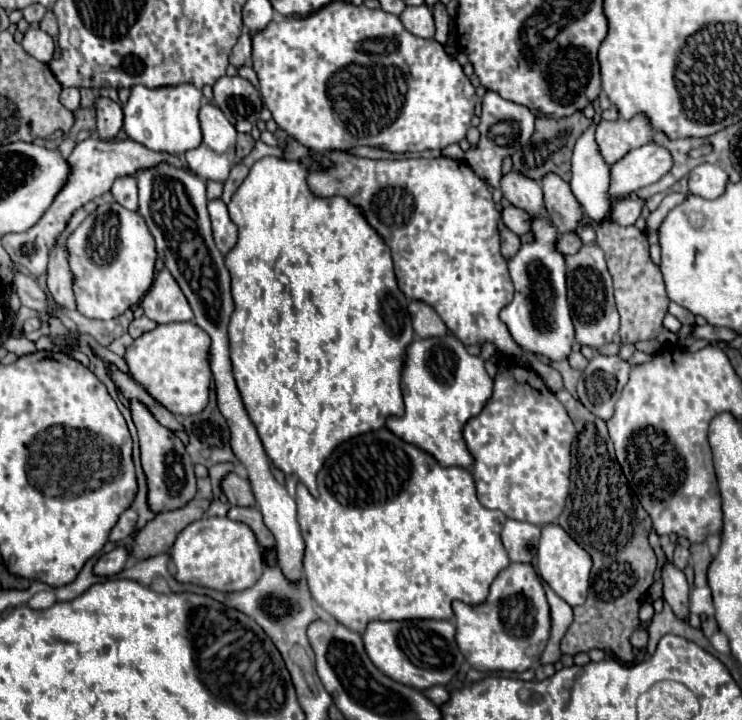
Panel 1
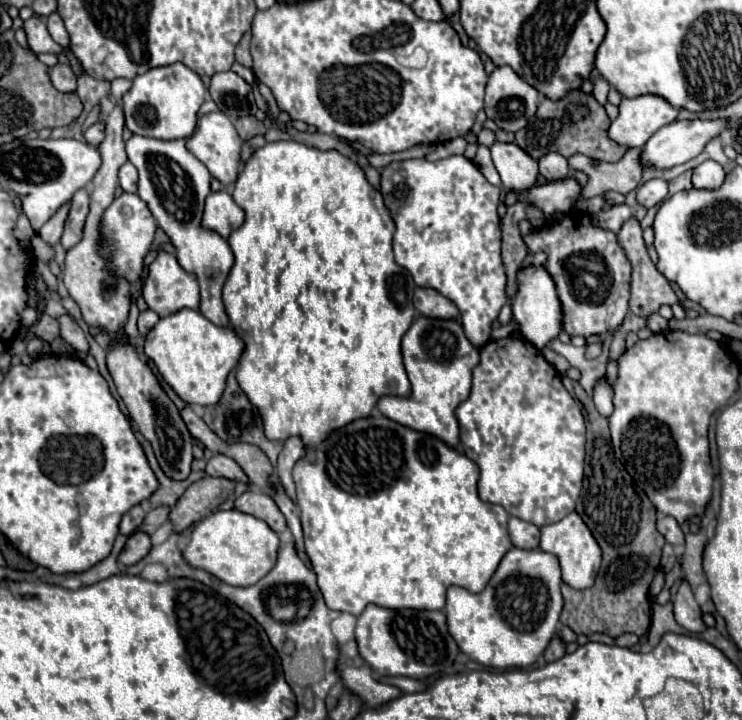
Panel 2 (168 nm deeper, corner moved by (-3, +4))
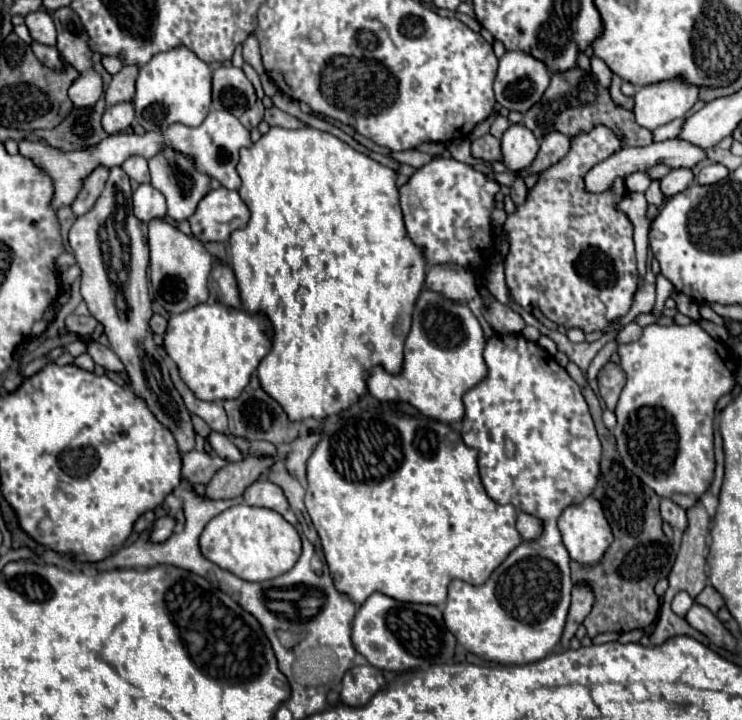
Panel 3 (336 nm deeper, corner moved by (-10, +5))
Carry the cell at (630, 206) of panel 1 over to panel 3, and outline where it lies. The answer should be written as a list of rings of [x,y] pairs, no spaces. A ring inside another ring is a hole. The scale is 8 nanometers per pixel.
[[[687,167],[671,169],[671,173],[661,179],[661,191],[663,191],[667,197],[673,197],[675,193],[685,191],[685,189],[693,183],[693,179],[695,179],[695,175],[693,175],[693,171],[687,169]]]

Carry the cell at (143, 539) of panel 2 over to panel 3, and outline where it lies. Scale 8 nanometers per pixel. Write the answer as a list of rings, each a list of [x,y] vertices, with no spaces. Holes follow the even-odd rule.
[[[165,515],[165,517],[159,517],[153,525],[153,531],[151,531],[151,541],[153,543],[161,543],[161,541],[167,541],[171,535],[173,535],[173,527],[175,527],[175,519]]]

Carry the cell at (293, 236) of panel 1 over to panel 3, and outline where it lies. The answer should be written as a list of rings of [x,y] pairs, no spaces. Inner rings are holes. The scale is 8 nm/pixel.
[[[309,125],[299,127],[299,129],[271,127],[257,143],[241,149],[241,161],[237,165],[237,171],[243,179],[239,187],[239,195],[251,211],[251,219],[243,229],[237,229],[231,233],[231,239],[229,239],[231,267],[241,291],[243,309],[249,313],[263,311],[273,323],[273,333],[275,333],[273,349],[259,363],[259,369],[257,369],[259,381],[263,389],[267,389],[267,393],[271,393],[271,397],[275,397],[275,401],[279,401],[283,409],[287,409],[287,415],[291,421],[303,421],[303,419],[323,421],[329,415],[349,409],[367,393],[367,371],[371,367],[385,365],[389,373],[399,373],[403,365],[403,343],[411,329],[411,313],[425,281],[427,261],[425,261],[423,249],[407,237],[403,213],[399,207],[399,189],[395,185],[397,171],[373,161],[371,157],[353,149],[339,137],[313,129]]]

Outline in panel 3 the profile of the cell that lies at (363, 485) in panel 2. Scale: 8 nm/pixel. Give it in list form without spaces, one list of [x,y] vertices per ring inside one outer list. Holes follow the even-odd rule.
[[[363,411],[353,417],[335,417],[325,425],[325,433],[307,461],[307,481],[309,481],[309,487],[305,493],[305,507],[319,533],[331,577],[335,581],[337,591],[347,593],[355,605],[363,605],[363,601],[367,601],[367,597],[375,591],[387,593],[397,601],[443,605],[443,601],[447,599],[447,585],[453,579],[463,579],[471,585],[481,585],[505,561],[505,557],[523,541],[519,531],[515,529],[517,509],[513,505],[495,503],[483,489],[483,483],[477,471],[477,451],[463,443],[461,431],[457,431],[449,423],[441,423],[435,419],[407,417],[407,415],[395,415],[395,413],[371,413],[371,411]]]

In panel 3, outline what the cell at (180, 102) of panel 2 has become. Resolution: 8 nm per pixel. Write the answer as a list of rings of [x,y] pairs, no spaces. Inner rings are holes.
[[[183,45],[157,53],[139,69],[133,105],[137,113],[135,119],[145,131],[161,131],[171,123],[197,127],[211,109],[211,67]]]

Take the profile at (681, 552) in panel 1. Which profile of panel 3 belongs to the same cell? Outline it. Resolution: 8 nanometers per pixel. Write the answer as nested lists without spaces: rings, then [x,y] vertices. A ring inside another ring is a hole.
[[[667,497],[661,499],[661,517],[663,517],[663,521],[667,521],[673,527],[679,527],[681,531],[687,527],[687,513],[685,513],[685,509],[681,509],[677,503],[673,503]]]

